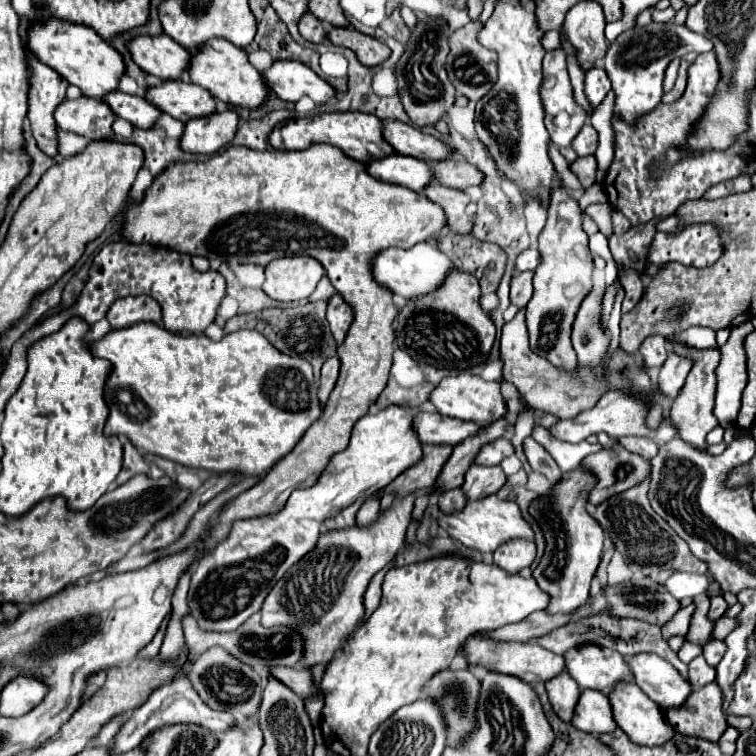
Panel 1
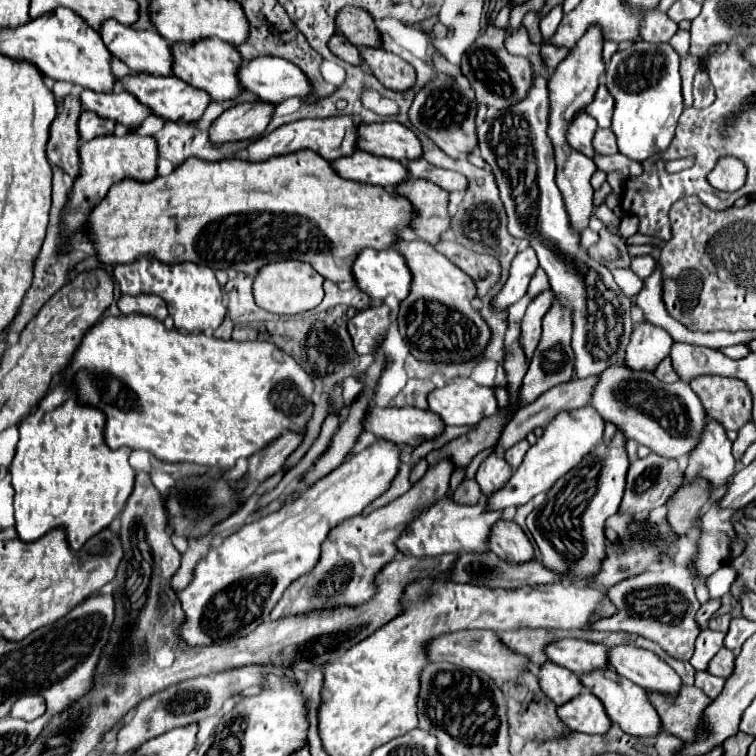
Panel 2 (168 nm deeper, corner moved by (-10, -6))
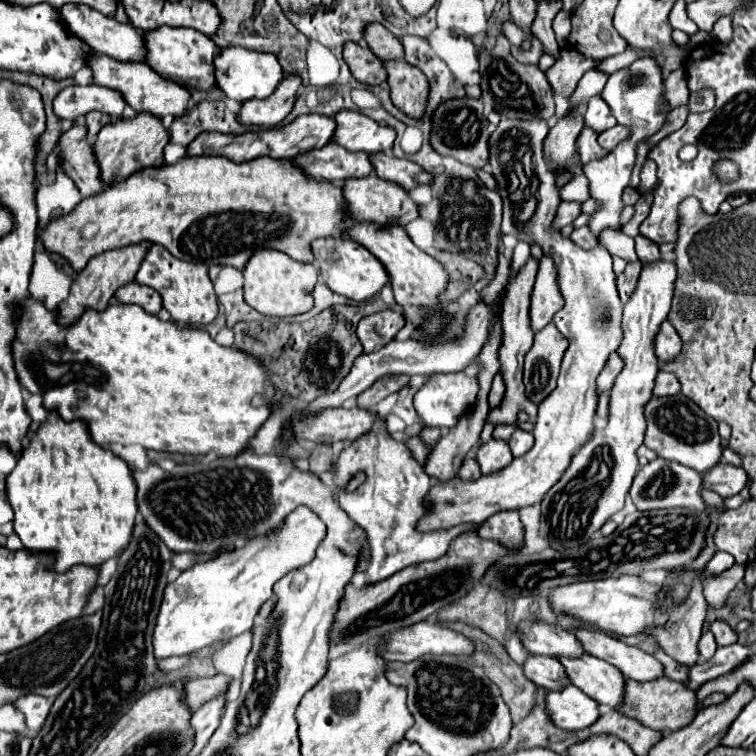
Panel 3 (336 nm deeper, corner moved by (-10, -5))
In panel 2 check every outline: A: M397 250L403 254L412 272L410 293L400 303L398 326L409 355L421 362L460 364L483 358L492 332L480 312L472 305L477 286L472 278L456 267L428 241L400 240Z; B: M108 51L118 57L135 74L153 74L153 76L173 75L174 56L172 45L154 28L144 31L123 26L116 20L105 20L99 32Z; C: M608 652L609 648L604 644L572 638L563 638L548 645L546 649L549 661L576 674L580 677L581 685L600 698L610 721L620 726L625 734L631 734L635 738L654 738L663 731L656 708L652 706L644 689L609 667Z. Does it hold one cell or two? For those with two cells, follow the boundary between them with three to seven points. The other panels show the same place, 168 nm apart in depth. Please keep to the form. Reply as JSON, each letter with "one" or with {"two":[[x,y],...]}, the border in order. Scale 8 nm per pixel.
{"A":"one","B":"one","C":{"two":[[609,668],[593,669],[584,673],[581,677]]}}

